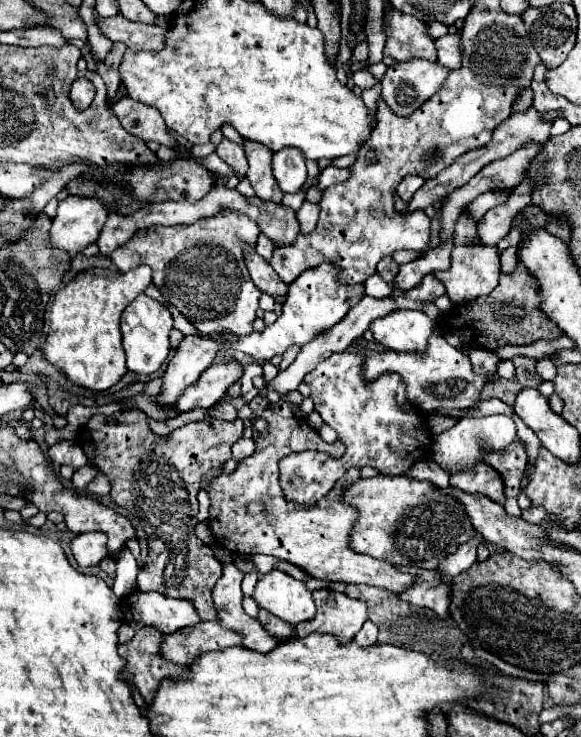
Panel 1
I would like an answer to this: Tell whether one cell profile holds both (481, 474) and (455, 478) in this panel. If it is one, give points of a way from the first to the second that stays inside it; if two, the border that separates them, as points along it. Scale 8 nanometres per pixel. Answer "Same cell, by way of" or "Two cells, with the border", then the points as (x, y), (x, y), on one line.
Same cell, by way of (471, 484)

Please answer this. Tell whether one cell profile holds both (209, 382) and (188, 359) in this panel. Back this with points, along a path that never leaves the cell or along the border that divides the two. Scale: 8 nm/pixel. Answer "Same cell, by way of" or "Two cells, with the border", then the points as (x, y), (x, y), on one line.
Two cells, with the border (175, 407), (182, 393), (185, 393), (185, 390), (190, 388), (190, 385), (195, 385), (202, 376), (202, 373), (210, 365), (213, 365)

